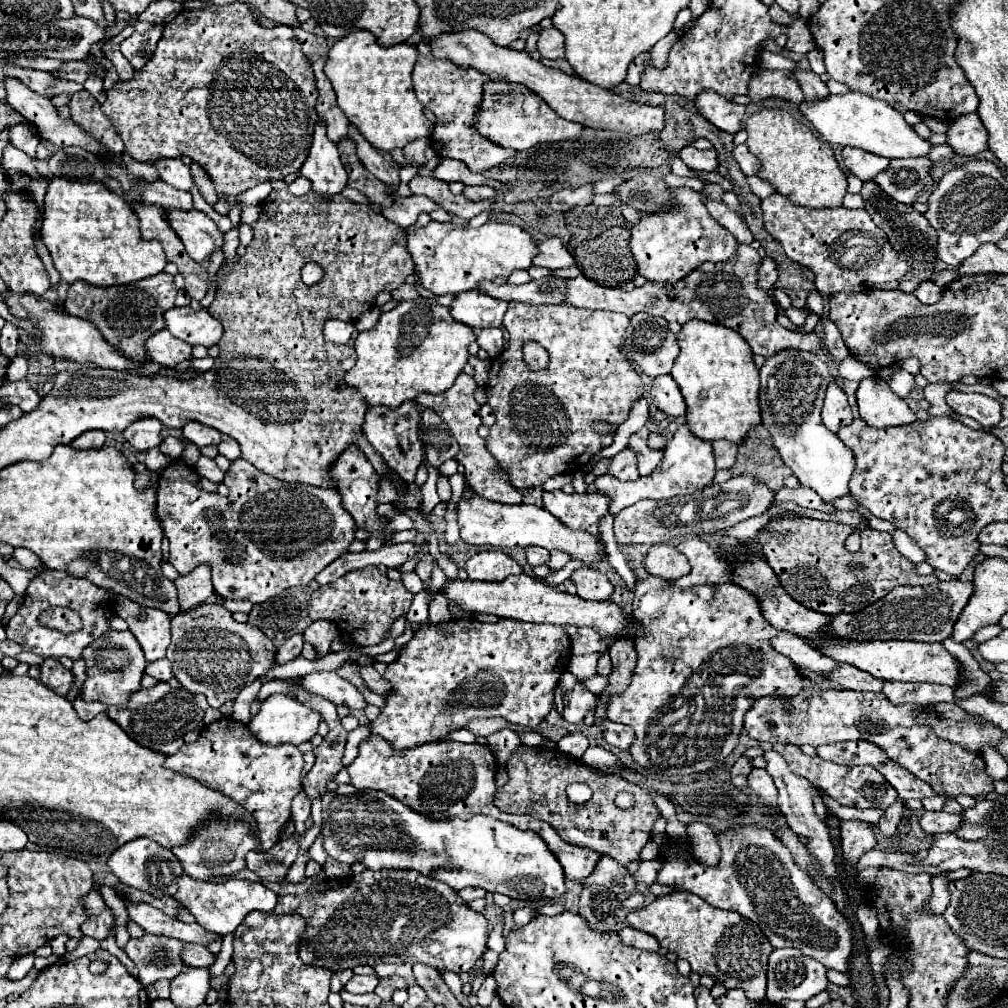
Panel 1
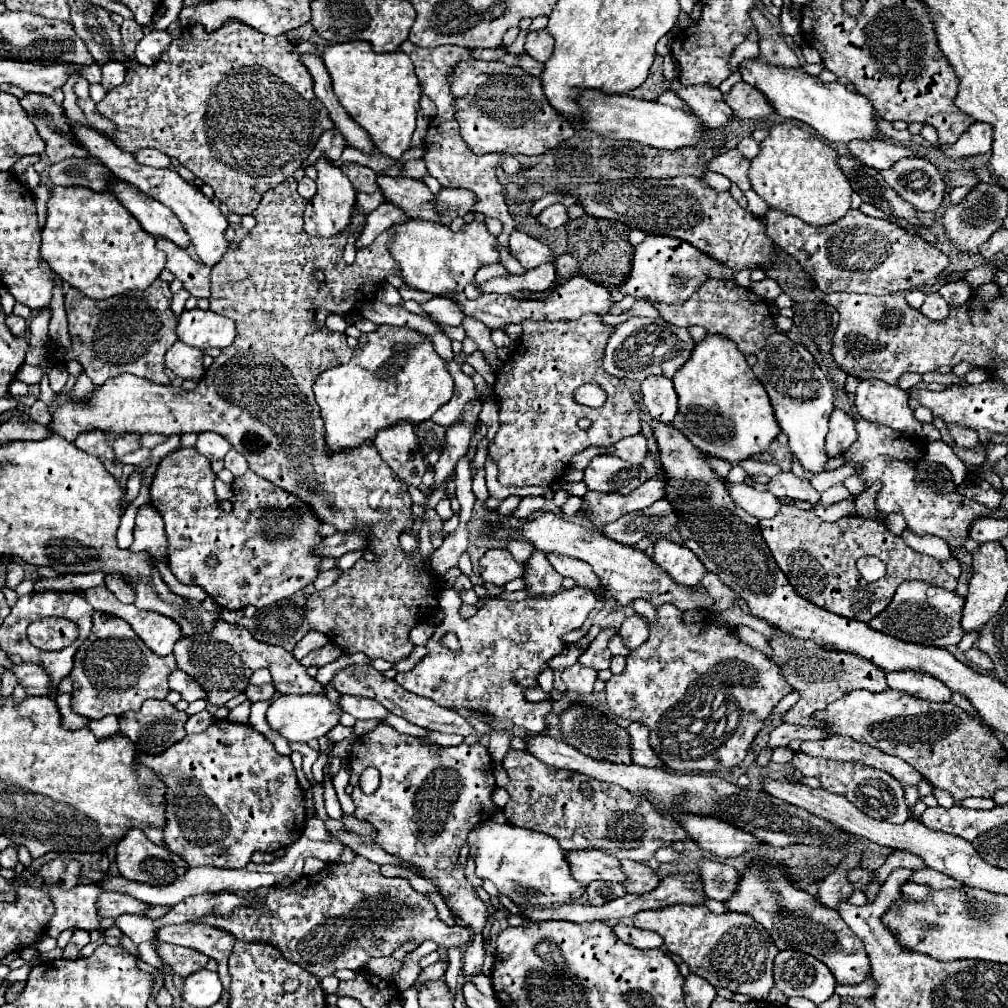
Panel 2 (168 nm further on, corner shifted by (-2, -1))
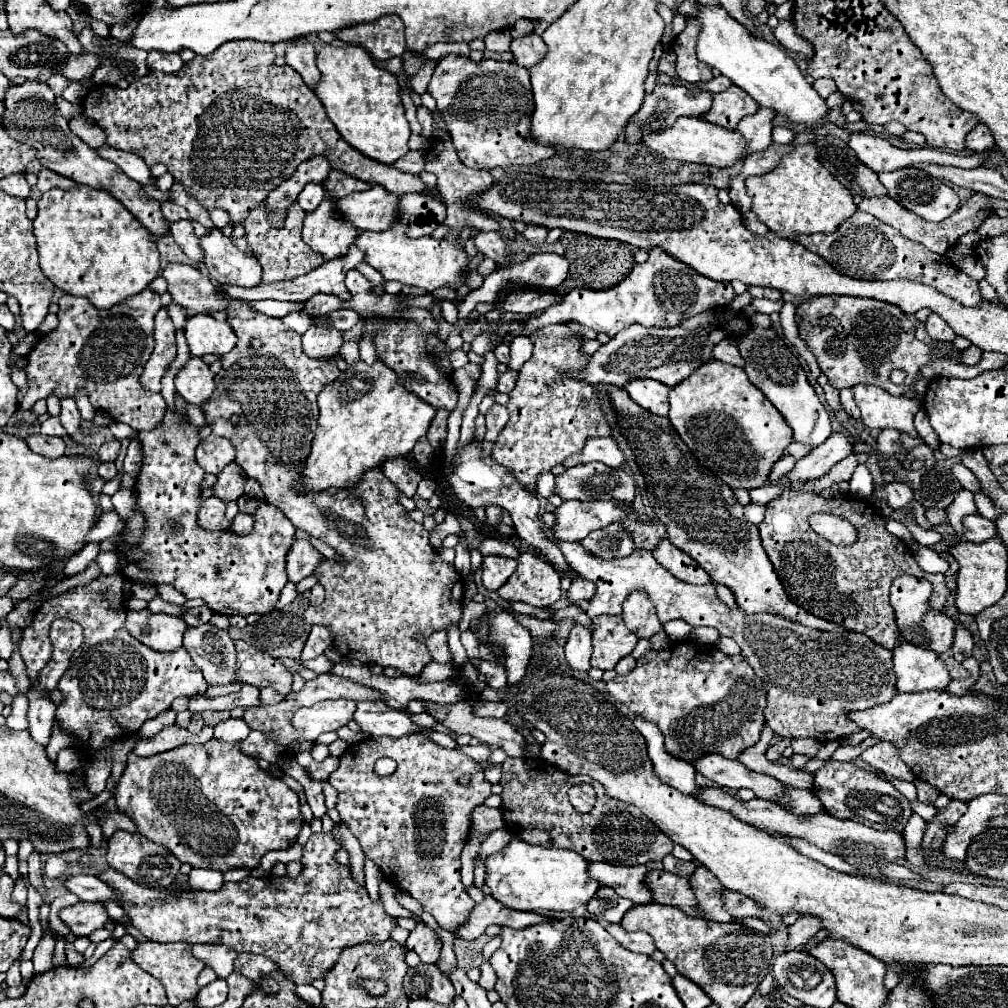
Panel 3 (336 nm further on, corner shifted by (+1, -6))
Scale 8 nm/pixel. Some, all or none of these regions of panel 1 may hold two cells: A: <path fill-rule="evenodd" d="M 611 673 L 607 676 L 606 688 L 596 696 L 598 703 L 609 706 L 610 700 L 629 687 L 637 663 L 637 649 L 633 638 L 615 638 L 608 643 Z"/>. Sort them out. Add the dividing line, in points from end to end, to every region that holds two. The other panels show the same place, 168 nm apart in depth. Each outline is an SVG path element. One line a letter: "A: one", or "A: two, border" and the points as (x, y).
A: one

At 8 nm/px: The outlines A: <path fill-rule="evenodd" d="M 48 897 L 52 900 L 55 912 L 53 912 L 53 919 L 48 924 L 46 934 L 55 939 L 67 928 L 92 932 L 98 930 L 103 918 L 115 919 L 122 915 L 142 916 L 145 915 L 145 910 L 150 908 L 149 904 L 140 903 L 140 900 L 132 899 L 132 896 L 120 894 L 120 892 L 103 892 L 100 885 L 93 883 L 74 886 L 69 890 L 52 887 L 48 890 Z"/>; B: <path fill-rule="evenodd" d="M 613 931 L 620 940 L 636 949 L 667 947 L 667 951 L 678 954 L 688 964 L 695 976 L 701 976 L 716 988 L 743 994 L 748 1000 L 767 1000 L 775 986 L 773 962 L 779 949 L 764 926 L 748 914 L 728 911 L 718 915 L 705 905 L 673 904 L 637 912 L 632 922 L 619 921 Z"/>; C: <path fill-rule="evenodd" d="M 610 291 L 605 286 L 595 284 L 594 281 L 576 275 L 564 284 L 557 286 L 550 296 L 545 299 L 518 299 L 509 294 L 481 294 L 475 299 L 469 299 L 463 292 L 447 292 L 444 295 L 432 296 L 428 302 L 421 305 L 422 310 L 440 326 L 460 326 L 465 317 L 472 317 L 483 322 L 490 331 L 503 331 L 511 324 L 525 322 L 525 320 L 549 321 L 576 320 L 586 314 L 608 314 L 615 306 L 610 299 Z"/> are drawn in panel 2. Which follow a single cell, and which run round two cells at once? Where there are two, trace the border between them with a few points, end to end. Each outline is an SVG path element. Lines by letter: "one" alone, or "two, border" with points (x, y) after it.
A: two, border (102, 892), (95, 899), (96, 914), (101, 918)
B: two, border (632, 922), (636, 927), (655, 931), (662, 938), (664, 945)
C: two, border (444, 295), (455, 304), (465, 316)

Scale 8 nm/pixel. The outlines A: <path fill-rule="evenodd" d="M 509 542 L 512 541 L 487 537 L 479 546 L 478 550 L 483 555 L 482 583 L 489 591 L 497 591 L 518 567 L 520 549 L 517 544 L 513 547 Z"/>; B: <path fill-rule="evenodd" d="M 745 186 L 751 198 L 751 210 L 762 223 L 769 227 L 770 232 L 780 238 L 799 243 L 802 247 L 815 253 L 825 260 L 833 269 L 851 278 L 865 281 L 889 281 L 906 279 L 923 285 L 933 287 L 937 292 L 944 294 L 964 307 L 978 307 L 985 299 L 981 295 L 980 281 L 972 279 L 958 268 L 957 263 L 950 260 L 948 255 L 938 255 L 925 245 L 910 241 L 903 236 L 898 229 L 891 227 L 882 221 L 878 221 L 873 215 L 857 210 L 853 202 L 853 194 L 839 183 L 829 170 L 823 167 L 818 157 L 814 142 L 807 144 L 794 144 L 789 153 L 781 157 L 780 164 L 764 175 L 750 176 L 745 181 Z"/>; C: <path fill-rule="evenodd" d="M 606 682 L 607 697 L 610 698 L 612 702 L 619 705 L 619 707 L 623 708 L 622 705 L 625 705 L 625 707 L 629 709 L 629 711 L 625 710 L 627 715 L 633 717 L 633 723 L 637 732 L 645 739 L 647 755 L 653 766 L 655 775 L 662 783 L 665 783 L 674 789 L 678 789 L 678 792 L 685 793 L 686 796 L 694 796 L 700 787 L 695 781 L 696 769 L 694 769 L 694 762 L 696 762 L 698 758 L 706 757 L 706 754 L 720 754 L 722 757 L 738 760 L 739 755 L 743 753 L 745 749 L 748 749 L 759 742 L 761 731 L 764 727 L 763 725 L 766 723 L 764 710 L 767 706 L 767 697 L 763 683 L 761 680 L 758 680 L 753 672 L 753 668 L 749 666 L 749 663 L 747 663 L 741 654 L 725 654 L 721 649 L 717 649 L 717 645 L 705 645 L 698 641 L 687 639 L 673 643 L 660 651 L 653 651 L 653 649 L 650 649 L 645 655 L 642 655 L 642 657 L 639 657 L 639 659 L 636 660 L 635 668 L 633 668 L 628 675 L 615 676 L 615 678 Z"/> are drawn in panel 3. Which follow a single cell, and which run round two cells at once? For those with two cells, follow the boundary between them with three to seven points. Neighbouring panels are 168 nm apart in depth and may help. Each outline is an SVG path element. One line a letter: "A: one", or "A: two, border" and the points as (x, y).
A: two, border (483, 556), (494, 554), (517, 560)
B: two, border (857, 211), (832, 232), (796, 234), (790, 238)
C: two, border (633, 717), (640, 716), (654, 724), (662, 735), (664, 749), (676, 758), (693, 765)

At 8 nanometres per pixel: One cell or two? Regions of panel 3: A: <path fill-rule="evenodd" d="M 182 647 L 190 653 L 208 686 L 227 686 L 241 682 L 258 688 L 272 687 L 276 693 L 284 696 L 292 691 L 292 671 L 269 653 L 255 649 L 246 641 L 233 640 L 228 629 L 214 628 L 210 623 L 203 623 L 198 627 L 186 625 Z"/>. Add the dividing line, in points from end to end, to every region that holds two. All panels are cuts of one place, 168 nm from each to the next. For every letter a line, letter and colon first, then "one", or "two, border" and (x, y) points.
A: two, border (234, 640), (235, 674), (238, 681)

